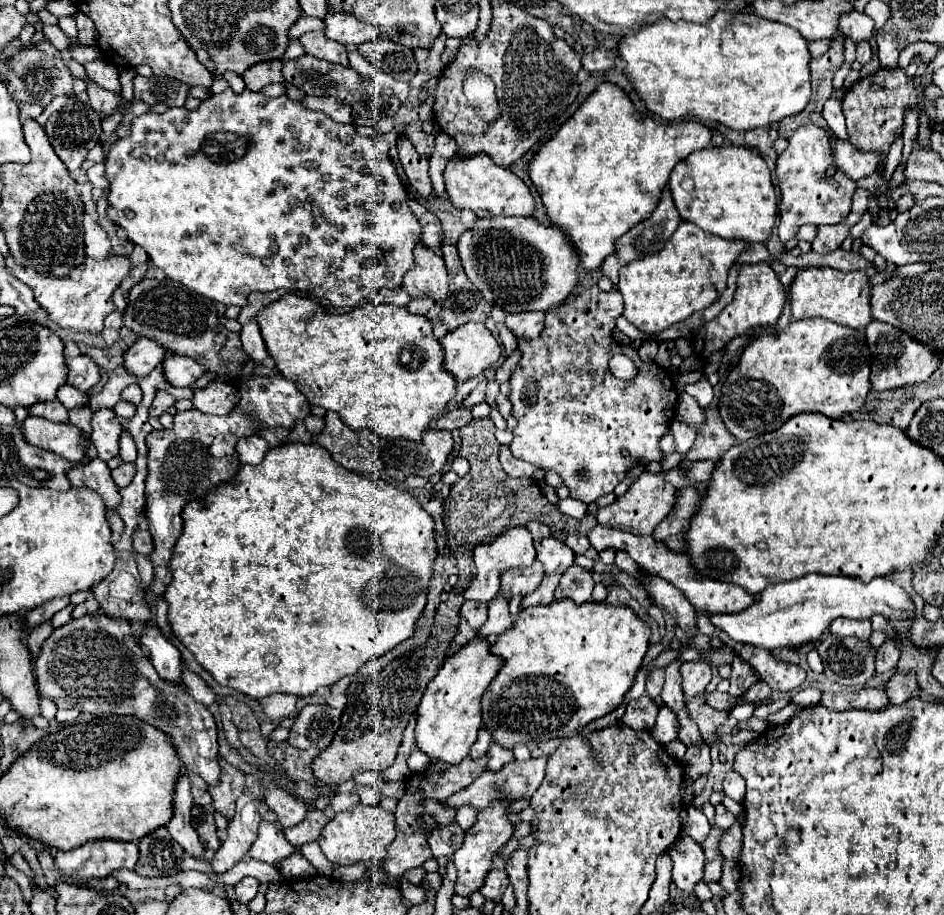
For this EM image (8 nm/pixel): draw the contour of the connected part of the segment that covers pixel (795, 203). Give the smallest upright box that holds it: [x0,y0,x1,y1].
[777,123,857,243]

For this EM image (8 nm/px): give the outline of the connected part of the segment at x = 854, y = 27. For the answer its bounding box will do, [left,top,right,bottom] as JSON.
[839,11,875,43]

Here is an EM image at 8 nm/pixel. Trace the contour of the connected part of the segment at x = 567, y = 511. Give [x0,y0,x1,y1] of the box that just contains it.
[557,497,587,519]

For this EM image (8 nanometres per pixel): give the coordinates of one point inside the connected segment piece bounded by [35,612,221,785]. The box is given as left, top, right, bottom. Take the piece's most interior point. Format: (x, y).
(93, 664)

